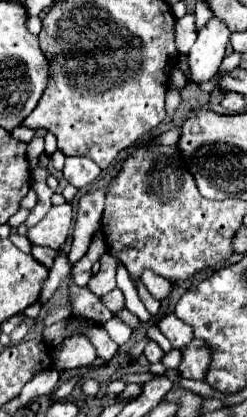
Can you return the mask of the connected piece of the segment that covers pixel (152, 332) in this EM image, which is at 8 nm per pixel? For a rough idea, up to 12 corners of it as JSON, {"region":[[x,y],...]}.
{"region":[[156,325],[147,329],[147,336],[165,353],[172,350],[169,340]]}

